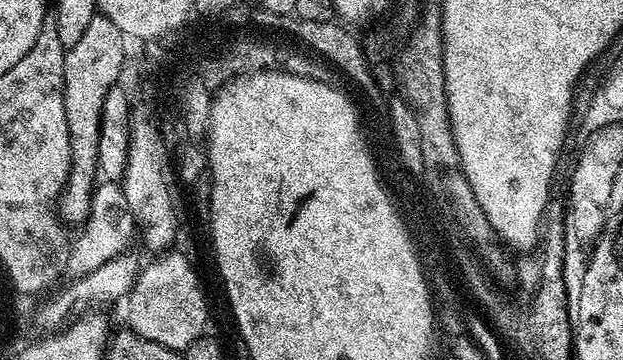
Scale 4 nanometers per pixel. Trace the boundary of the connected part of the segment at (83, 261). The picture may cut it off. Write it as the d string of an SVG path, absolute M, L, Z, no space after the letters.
M101 181L94 186L89 217L78 231L81 232L69 244L65 266L65 275L74 280L81 279L113 258L126 254L128 247L125 246L135 239L135 220L133 210L127 205L127 197L123 197L120 182Z

